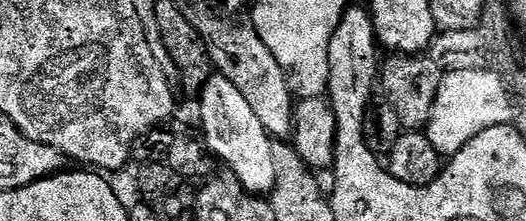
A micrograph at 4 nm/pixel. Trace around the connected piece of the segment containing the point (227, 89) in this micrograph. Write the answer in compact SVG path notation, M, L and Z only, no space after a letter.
M211 73L200 91L202 99L198 102L198 114L202 117L201 137L206 147L225 169L231 170L244 184L244 188L255 196L266 196L276 184L275 143L271 134L260 124L260 116L252 112L252 104L244 100L244 92L232 84L224 75Z

